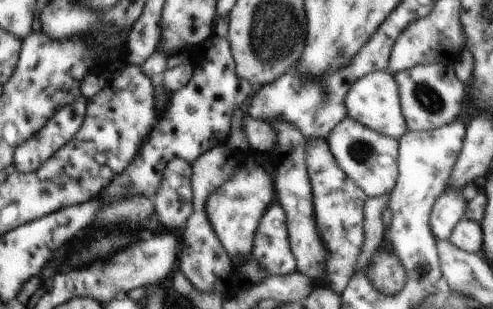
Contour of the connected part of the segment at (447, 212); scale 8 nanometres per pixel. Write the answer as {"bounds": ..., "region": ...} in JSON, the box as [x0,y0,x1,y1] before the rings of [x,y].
{"bounds":[430,185,475,241],"region":[[[447,185],[447,189],[435,201],[430,214],[430,229],[437,241],[449,239],[452,230],[465,217],[468,200],[475,187],[454,189]]]}

